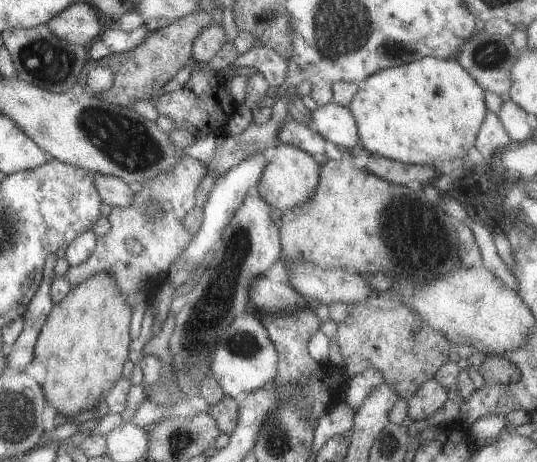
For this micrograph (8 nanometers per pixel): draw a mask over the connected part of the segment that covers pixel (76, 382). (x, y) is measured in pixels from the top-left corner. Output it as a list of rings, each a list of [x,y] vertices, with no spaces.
[[[101,272],[92,275],[84,282],[81,282],[77,287],[71,288],[67,297],[63,301],[54,305],[52,312],[48,315],[44,326],[41,328],[39,337],[37,338],[34,349],[34,360],[38,360],[44,364],[47,370],[47,375],[42,382],[42,390],[47,404],[50,404],[54,408],[57,414],[64,414],[64,416],[76,416],[76,414],[89,414],[89,410],[95,412],[95,408],[100,405],[105,398],[107,392],[118,382],[121,374],[123,373],[124,363],[128,360],[128,345],[130,344],[130,320],[132,318],[132,309],[125,303],[125,299],[119,293],[117,284],[114,282],[113,276],[107,272]]]

